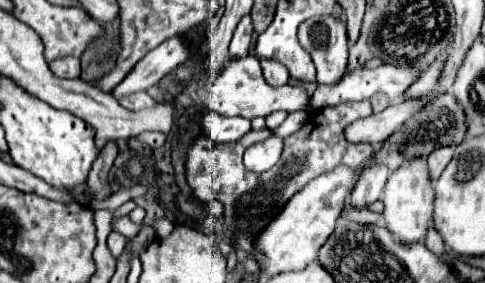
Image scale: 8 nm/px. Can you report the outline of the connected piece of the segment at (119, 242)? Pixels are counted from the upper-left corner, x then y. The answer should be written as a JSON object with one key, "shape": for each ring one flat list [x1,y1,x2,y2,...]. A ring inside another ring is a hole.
{"shape":[[111,232,111,234,109,234,109,238,107,238,107,244,109,244,111,254,117,258,117,256,123,252,123,248,125,248,127,238,125,238,125,236,121,236,119,232]]}

